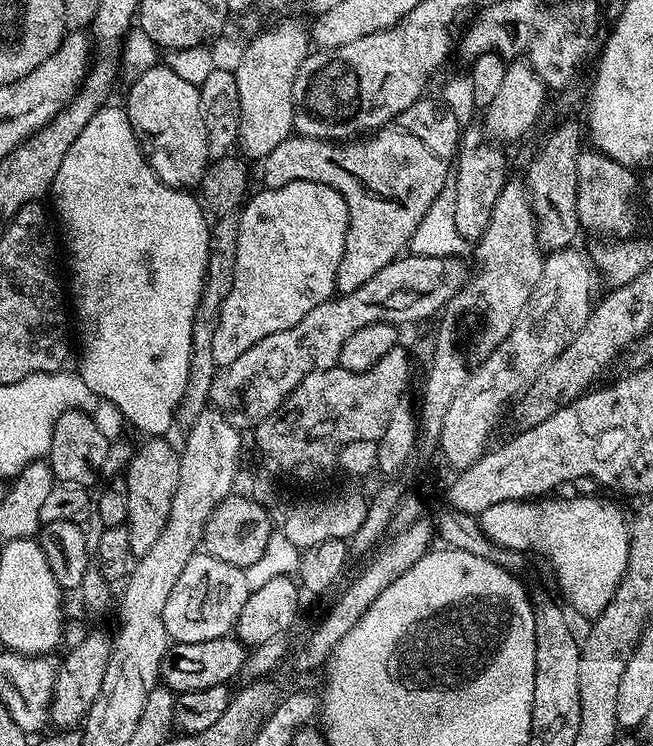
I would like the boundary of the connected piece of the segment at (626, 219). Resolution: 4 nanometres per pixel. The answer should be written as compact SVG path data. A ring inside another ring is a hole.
M593 148L581 151L578 160L578 216L581 227L587 232L604 234L606 238L627 239L636 228L636 212L632 196L636 188L633 172Z

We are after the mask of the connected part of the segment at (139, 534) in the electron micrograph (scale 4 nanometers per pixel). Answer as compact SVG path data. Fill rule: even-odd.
M148 438L145 444L135 449L122 479L128 490L128 523L130 534L130 550L133 557L139 558L158 542L158 536L168 524L170 508L174 502L174 494L178 486L178 470L180 457L177 449L172 449L168 438Z

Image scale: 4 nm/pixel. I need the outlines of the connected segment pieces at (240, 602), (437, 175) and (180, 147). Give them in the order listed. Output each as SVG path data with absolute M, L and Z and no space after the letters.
M207 554L192 556L178 582L174 582L170 598L166 598L164 621L169 641L189 644L229 635L235 629L238 614L242 614L242 606L246 606L249 591L244 569L218 562L218 558Z
M439 99L416 100L397 116L360 142L333 142L299 134L291 134L262 159L264 188L281 188L290 182L318 182L338 190L344 196L348 211L346 246L342 250L342 262L336 275L336 292L343 294L358 290L362 282L374 278L382 266L396 259L409 247L418 222L430 210L430 206L445 191L462 139L462 121Z
M157 66L131 81L129 88L128 121L156 177L171 188L199 189L210 163L199 87L178 78L167 66Z

